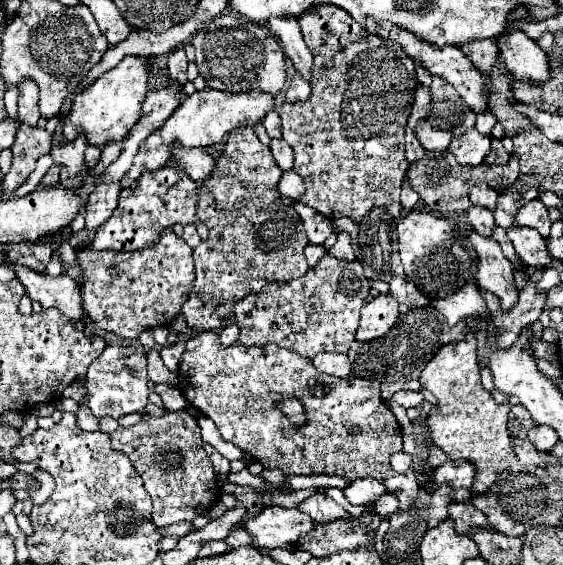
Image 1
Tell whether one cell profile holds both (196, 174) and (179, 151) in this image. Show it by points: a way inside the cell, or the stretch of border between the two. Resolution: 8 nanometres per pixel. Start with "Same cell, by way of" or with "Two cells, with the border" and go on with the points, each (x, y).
Same cell, by way of (192, 161)

